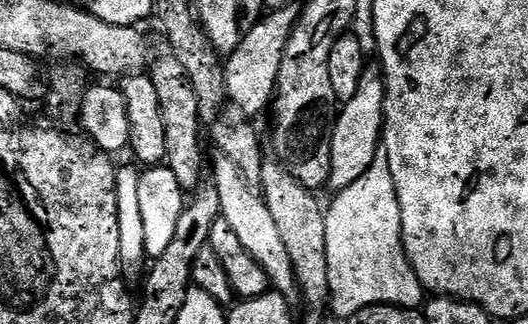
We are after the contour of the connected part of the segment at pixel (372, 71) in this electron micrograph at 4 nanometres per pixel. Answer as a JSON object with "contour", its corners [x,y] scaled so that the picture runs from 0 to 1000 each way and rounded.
{"contour":[[[693,201],[680,284],[665,296],[661,315],[644,330],[638,380],[631,386],[631,429],[627,432],[627,531],[619,565],[625,590],[636,593],[657,580],[710,494],[710,481],[725,451],[725,404],[729,395],[729,259],[725,228],[712,201]]]}

